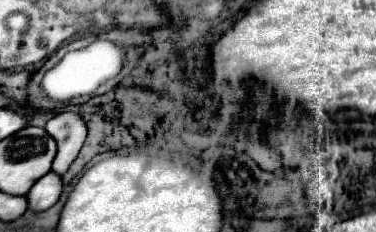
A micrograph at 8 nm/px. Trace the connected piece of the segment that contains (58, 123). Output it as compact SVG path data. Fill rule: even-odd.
M59 113L47 121L45 129L57 143L57 155L51 171L63 175L81 151L81 145L87 137L87 127L77 113Z

